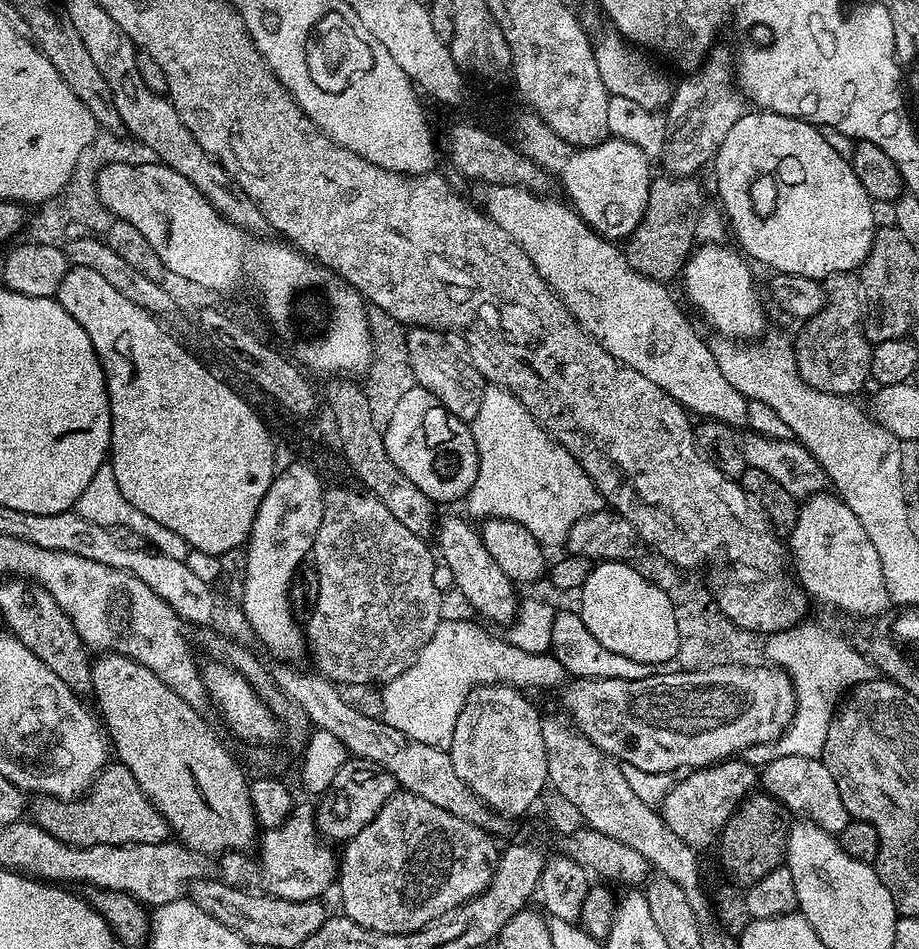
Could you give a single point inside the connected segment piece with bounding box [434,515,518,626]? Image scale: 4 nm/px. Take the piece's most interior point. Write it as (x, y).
(491, 594)

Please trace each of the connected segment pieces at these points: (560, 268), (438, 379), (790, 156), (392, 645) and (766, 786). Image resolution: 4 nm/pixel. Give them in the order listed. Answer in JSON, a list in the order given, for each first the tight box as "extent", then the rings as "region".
[{"extent":[483,184,786,439],"region":[[[489,184],[484,196],[483,211],[488,219],[499,228],[506,230],[510,238],[526,253],[530,262],[534,262],[534,270],[542,274],[542,278],[556,291],[557,296],[570,310],[570,314],[585,330],[626,366],[641,372],[654,386],[658,386],[670,398],[674,398],[689,413],[710,420],[721,420],[723,424],[740,426],[748,418],[748,427],[753,433],[774,439],[785,439],[786,429],[782,418],[771,410],[770,406],[757,400],[747,401],[744,395],[726,378],[722,378],[722,370],[718,370],[718,362],[714,358],[709,341],[703,340],[696,333],[696,328],[684,317],[676,300],[667,292],[665,285],[658,280],[651,280],[638,274],[628,265],[623,251],[613,241],[598,236],[592,228],[573,212],[567,203],[558,204],[552,200],[544,200],[543,195],[529,192],[518,184]]]},{"extent":[407,328,486,422],"region":[[[434,328],[407,329],[407,350],[410,368],[419,387],[430,390],[454,418],[470,422],[478,418],[478,409],[482,406],[486,381],[473,364],[467,359],[463,360],[454,349],[448,345],[449,337],[443,331]]]},{"extent":[715,111,877,282],"region":[[[745,111],[744,115],[738,118],[738,122],[734,122],[734,126],[730,126],[730,134],[726,134],[726,138],[722,138],[722,146],[716,152],[715,168],[716,188],[720,191],[721,202],[719,201],[719,203],[722,205],[727,223],[730,225],[731,235],[732,232],[736,235],[737,242],[735,241],[735,243],[738,245],[739,251],[749,261],[755,262],[757,265],[759,265],[758,263],[765,264],[766,267],[772,268],[773,273],[802,274],[802,278],[814,278],[823,282],[827,276],[833,276],[839,272],[856,272],[870,254],[872,239],[877,230],[871,213],[873,199],[868,196],[855,176],[849,157],[838,154],[838,150],[832,149],[826,142],[826,138],[822,138],[817,125],[810,124],[807,120],[783,116],[777,112]]]},{"extent":[306,487,442,686],"region":[[[329,487],[324,494],[322,526],[318,526],[310,553],[311,563],[318,574],[318,594],[308,624],[306,620],[306,648],[310,660],[312,656],[316,663],[315,671],[327,676],[337,686],[383,686],[406,671],[422,646],[430,642],[441,621],[439,598],[442,588],[436,585],[433,549],[428,549],[421,537],[410,534],[410,530],[406,530],[406,526],[382,506],[379,498],[356,488]]]},{"extent":[762,757,850,834],"region":[[[782,757],[770,761],[762,768],[762,788],[787,811],[789,808],[796,818],[803,818],[807,823],[817,824],[827,832],[839,834],[850,821],[846,806],[842,802],[842,794],[838,794],[834,774],[830,774],[823,759]]]}]

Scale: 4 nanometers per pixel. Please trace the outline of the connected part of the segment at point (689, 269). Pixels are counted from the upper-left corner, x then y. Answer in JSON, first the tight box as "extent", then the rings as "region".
{"extent":[682,242,765,342],"region":[[[704,242],[689,255],[682,269],[684,292],[716,334],[737,342],[755,341],[765,328],[764,304],[752,277],[753,265],[735,247],[720,247],[724,246]]]}

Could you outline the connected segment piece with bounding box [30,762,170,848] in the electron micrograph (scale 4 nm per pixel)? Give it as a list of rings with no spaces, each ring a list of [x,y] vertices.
[[[119,762],[109,763],[83,798],[59,800],[53,796],[37,795],[33,800],[36,801],[33,804],[31,801],[30,816],[35,824],[46,830],[46,834],[54,834],[58,842],[66,842],[70,846],[89,848],[107,844],[160,844],[170,836],[166,818],[162,818],[162,814],[152,805],[142,786],[138,786],[138,778],[134,778],[128,767]]]

